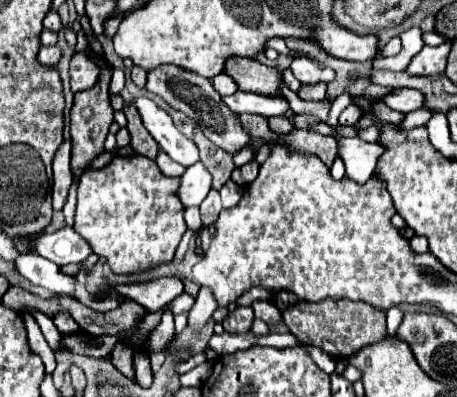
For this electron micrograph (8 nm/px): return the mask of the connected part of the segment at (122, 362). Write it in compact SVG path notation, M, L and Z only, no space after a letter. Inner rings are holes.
M117 343L111 351L111 363L127 377L133 379L133 349L127 347L127 343Z

